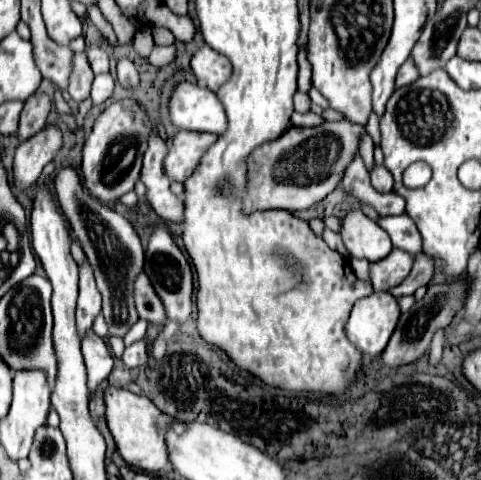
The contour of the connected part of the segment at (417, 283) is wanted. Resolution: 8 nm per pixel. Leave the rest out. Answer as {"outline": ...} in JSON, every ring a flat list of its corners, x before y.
{"outline":[[420,252,420,254,416,254,416,258,414,258,414,268,412,268,412,272,408,274,408,278,406,278,400,286,390,288,388,292,390,292,392,296,396,296,396,298,398,298,398,296,410,296,410,294,414,294,420,286,426,286,426,284,430,282,432,274,434,274,432,260,428,260,428,256,422,256,422,252]]}

